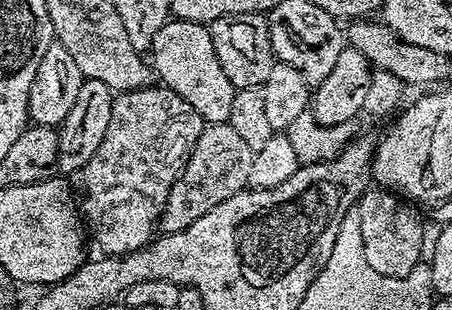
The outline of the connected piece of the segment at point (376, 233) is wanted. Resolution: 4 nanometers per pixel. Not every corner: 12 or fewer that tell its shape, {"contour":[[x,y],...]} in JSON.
{"contour":[[368,189],[357,212],[369,267],[408,277],[424,260],[424,214]]}

